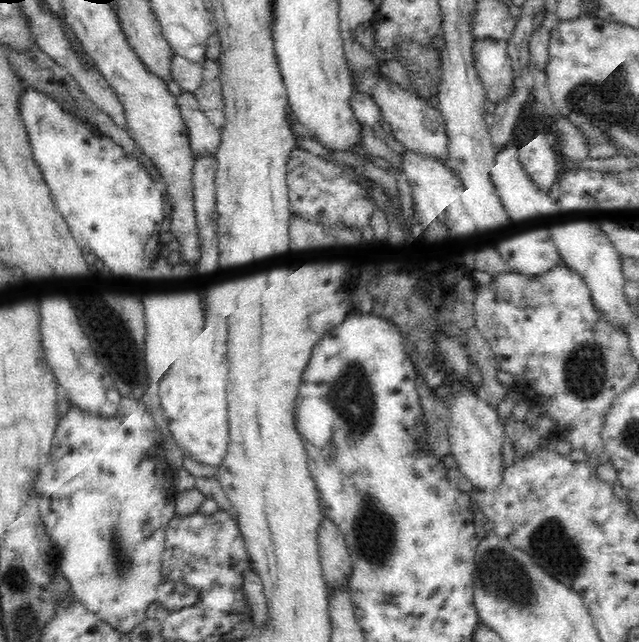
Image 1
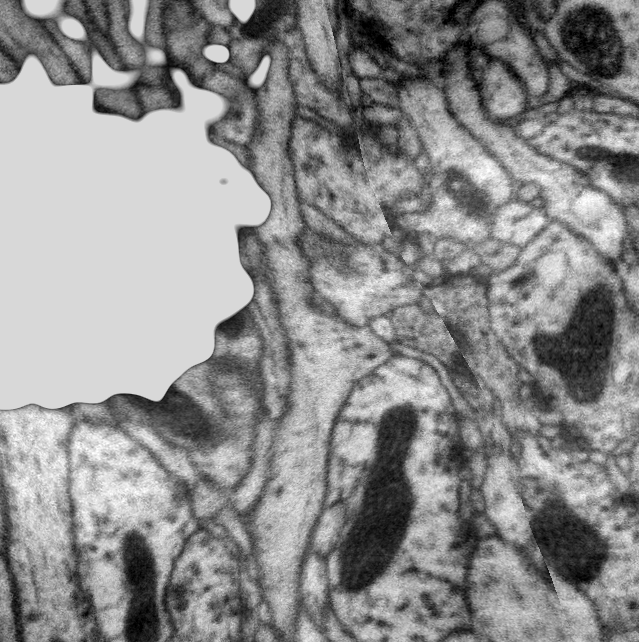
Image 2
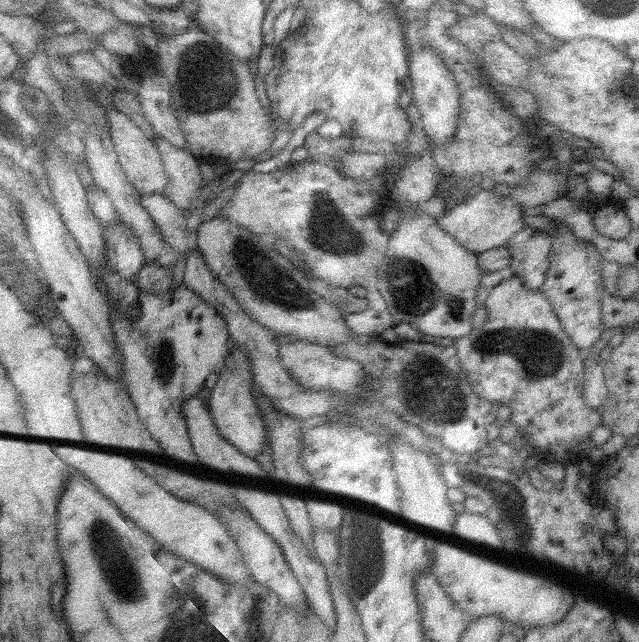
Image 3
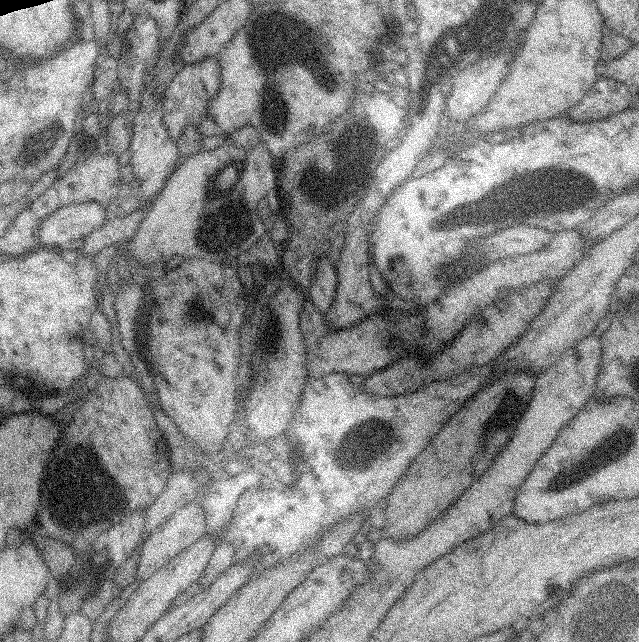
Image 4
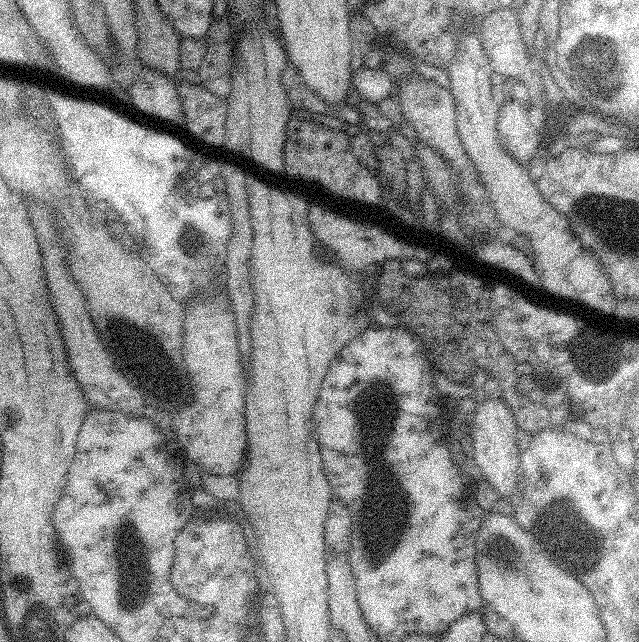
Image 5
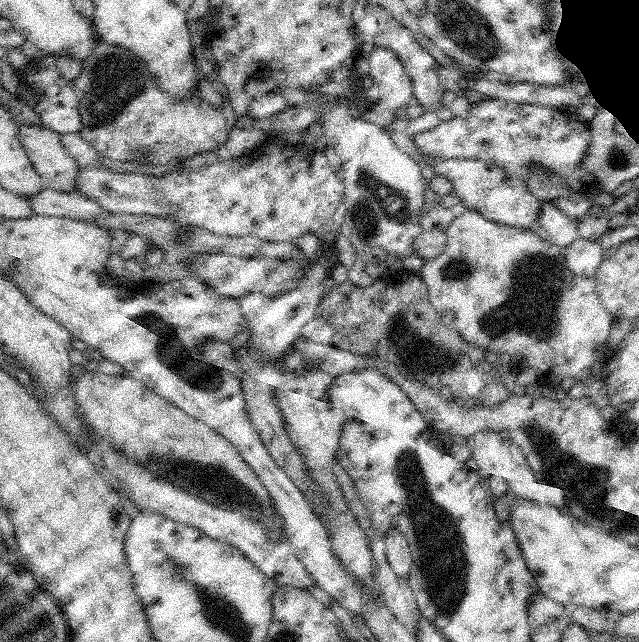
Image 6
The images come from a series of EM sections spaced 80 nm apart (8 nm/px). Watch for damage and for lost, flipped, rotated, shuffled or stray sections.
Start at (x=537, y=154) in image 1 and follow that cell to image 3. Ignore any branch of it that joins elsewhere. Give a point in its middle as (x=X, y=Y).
(x=435, y=91)

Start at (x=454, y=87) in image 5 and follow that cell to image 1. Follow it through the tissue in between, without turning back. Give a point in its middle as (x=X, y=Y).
(x=583, y=247)

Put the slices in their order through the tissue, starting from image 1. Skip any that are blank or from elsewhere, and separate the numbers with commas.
1, 5, 2, 6, 4, 3

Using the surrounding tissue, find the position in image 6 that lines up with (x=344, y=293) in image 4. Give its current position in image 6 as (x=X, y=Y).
(x=315, y=350)

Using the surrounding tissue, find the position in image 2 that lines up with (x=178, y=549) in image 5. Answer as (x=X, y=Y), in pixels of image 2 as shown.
(x=177, y=573)

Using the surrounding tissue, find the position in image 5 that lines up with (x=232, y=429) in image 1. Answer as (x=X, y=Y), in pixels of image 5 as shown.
(x=253, y=441)

